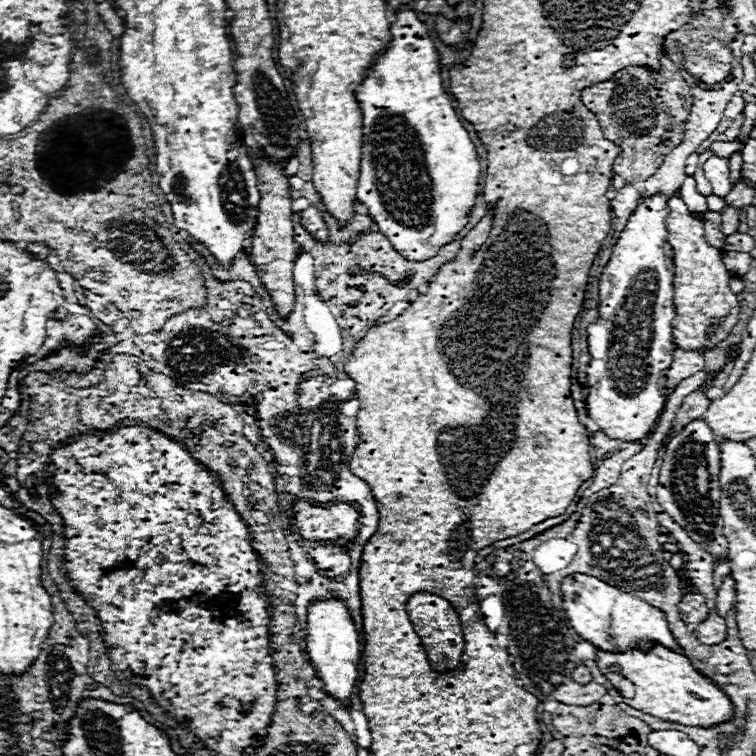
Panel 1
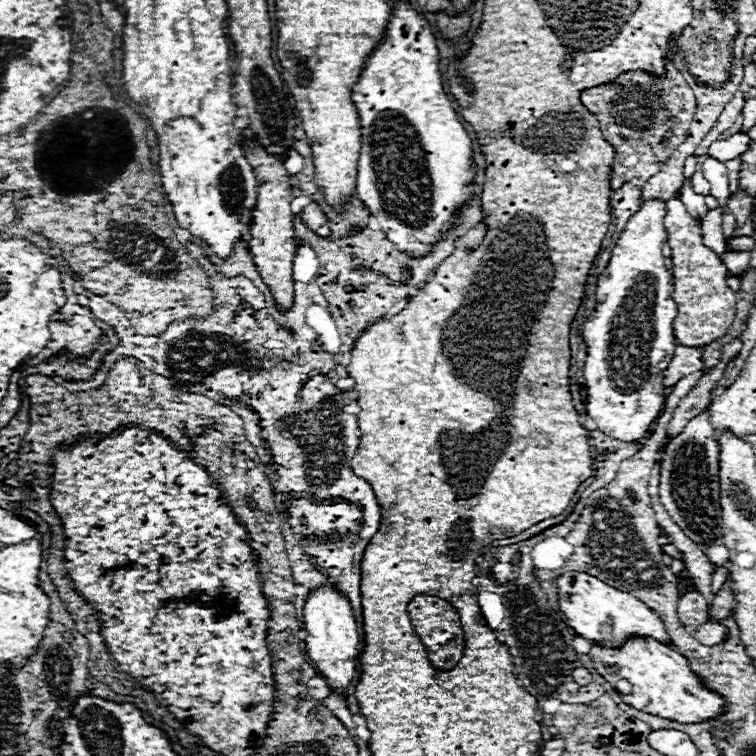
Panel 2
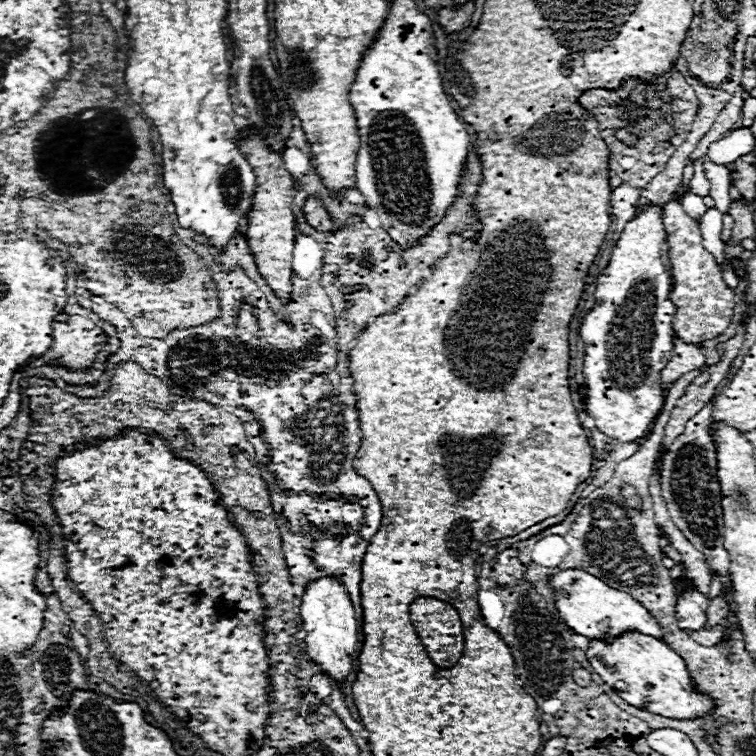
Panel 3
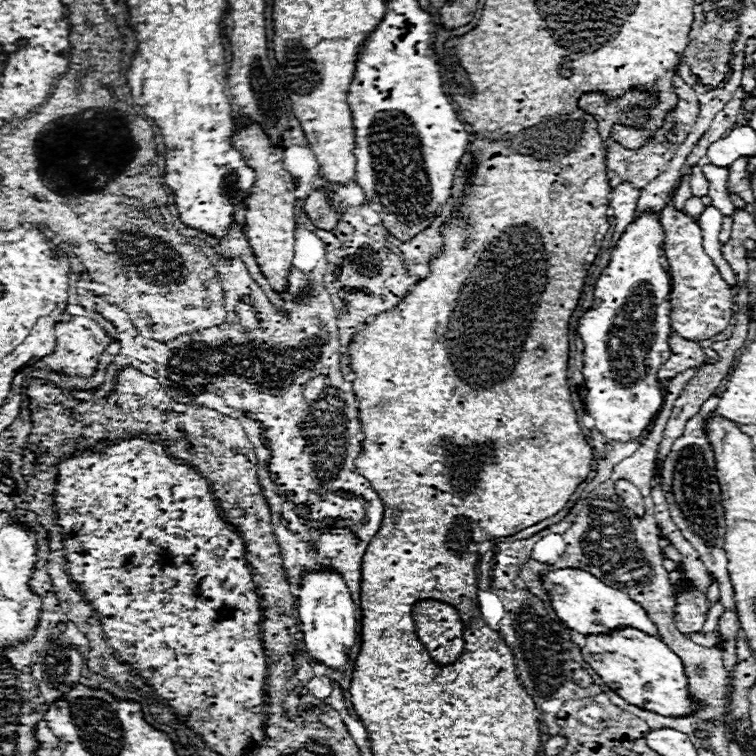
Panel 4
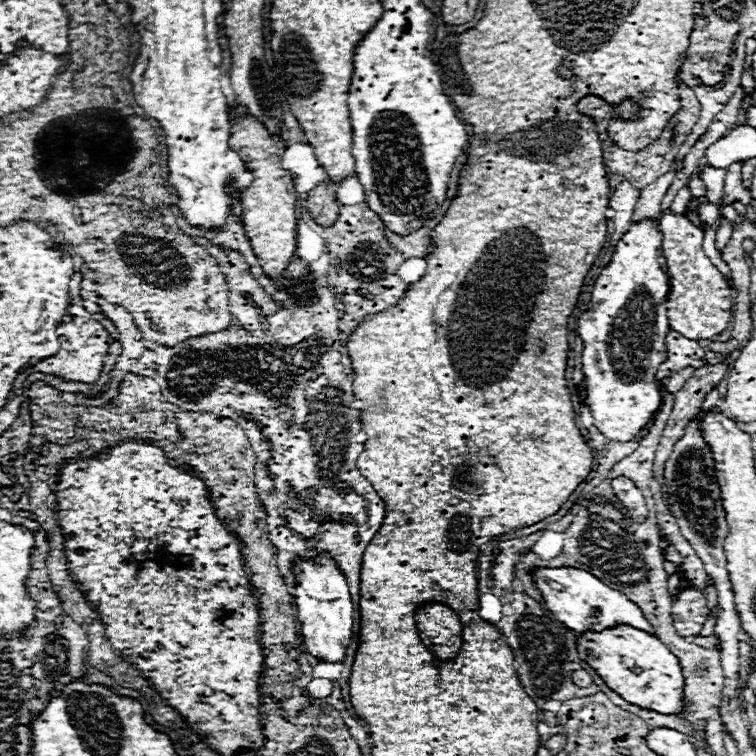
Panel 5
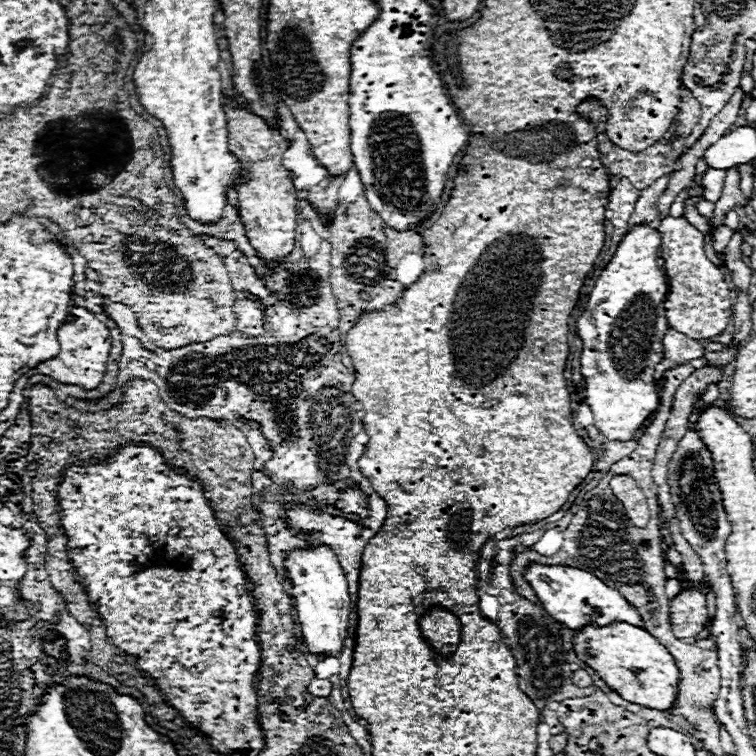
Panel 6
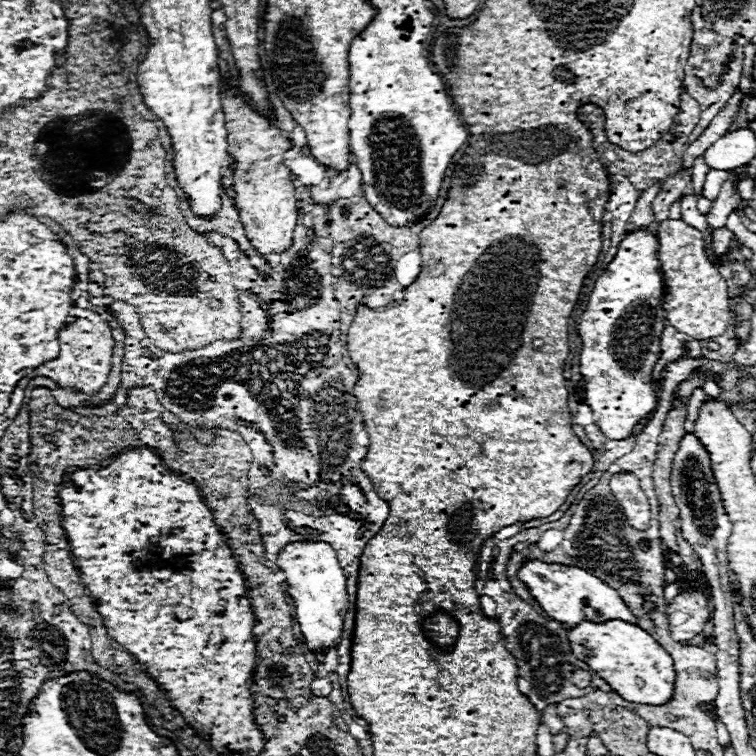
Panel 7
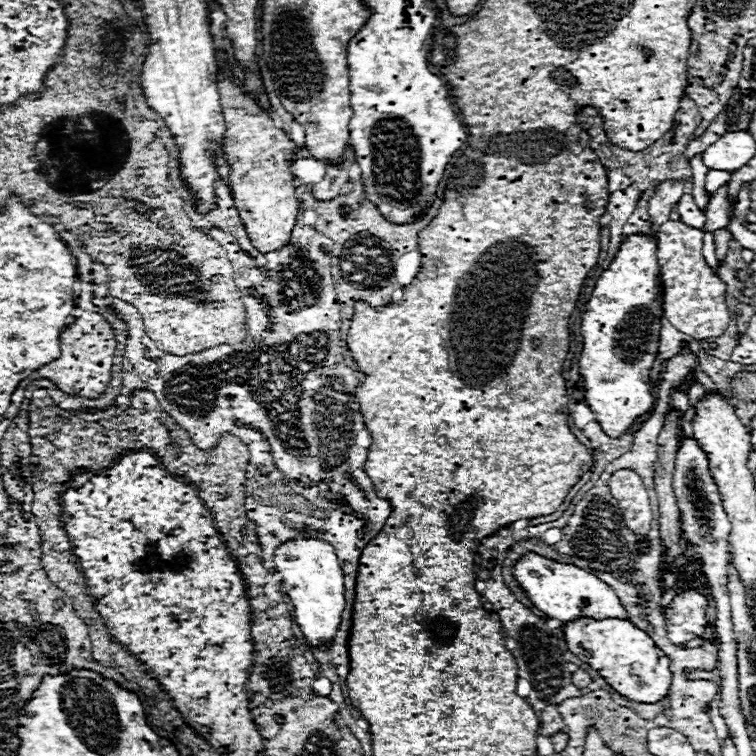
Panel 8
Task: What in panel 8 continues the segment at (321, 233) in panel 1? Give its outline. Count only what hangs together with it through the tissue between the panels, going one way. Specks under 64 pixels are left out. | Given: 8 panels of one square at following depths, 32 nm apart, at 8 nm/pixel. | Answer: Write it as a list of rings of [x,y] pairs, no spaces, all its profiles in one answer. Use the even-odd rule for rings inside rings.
[[[348,146],[346,158],[344,158],[344,166],[342,168],[334,168],[332,166],[330,172],[326,172],[326,178],[312,188],[314,198],[316,200],[332,200],[334,196],[338,196],[340,194],[340,186],[348,180],[348,170],[350,170],[352,162],[354,162],[354,152]]]

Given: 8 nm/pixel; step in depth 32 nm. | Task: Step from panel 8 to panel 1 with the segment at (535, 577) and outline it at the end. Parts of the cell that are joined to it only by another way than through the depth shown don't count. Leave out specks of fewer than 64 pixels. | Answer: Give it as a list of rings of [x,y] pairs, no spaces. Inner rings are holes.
[[[572,574],[562,580],[562,594],[564,594],[564,608],[568,612],[572,628],[590,644],[610,652],[624,652],[628,648],[650,648],[652,642],[662,644],[674,652],[682,652],[680,644],[672,636],[668,628],[666,614],[644,600],[622,592],[594,576],[588,574]]]

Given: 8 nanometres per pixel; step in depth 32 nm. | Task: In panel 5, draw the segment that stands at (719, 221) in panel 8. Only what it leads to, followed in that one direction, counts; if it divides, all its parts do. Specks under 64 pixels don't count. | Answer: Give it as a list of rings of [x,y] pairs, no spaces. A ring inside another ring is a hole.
[[[740,162],[740,164],[732,164],[730,168],[728,168],[728,176],[726,176],[726,186],[724,186],[724,190],[726,190],[726,202],[734,202],[734,200],[740,200],[742,204],[750,204],[754,198],[750,196],[750,190],[744,186],[744,182],[742,182],[742,164],[744,162]]]

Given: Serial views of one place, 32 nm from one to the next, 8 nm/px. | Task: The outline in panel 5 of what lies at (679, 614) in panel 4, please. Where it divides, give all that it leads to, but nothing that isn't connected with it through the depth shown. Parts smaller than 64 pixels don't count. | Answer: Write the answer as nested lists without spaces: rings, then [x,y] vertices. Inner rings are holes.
[[[684,590],[674,596],[672,606],[672,620],[674,628],[680,636],[694,636],[700,634],[702,624],[708,616],[708,602],[706,596],[698,590]]]

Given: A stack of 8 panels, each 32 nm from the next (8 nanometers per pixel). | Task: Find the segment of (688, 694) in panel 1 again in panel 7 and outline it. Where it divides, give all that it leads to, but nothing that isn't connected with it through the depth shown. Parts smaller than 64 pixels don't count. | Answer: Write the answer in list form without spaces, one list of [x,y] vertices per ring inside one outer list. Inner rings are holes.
[[[610,620],[606,624],[582,622],[568,630],[568,638],[574,656],[596,670],[624,700],[648,706],[662,706],[672,700],[676,682],[672,656],[646,630],[624,620]]]

